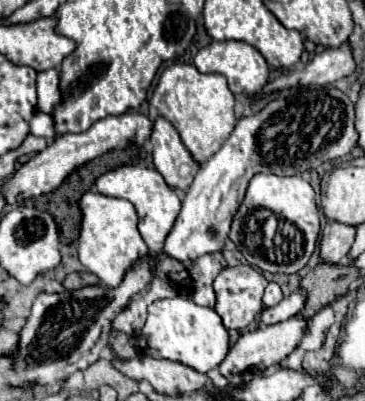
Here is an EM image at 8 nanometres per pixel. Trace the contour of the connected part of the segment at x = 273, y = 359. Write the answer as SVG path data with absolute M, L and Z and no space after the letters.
M296 314L288 320L272 324L272 326L258 328L254 332L248 332L248 334L240 336L238 342L230 348L228 356L220 364L220 374L232 376L232 374L246 372L246 368L270 368L274 364L280 364L282 360L286 360L294 352L294 348L302 342L306 332L308 332L308 320L302 314Z

